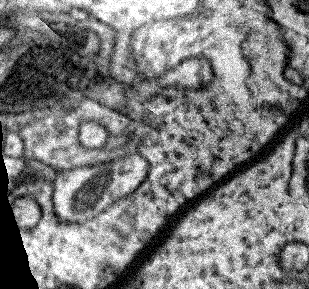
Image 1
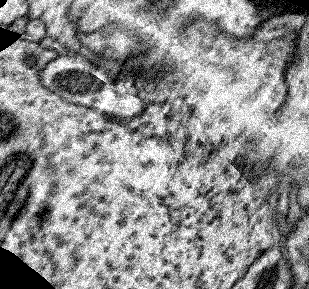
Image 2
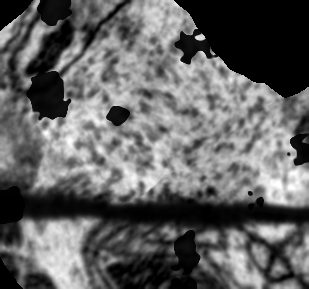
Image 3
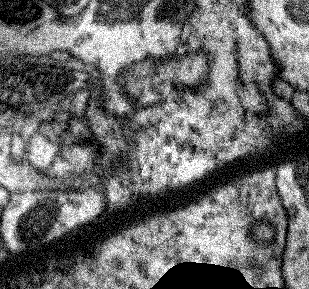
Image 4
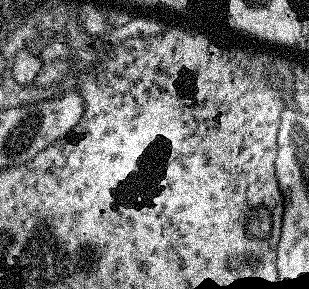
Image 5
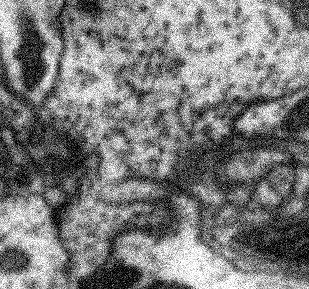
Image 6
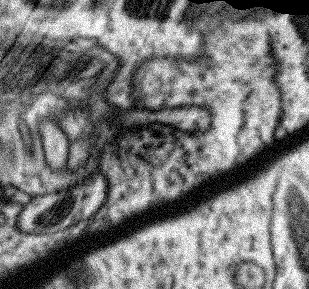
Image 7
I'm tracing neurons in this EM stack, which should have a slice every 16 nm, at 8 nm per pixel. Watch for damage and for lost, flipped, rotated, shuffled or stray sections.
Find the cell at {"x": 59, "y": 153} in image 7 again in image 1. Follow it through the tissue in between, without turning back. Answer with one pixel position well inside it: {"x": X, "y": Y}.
{"x": 94, "y": 136}

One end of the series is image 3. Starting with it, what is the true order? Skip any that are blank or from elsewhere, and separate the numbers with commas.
3, 6, 2, 4, 5, 7, 1

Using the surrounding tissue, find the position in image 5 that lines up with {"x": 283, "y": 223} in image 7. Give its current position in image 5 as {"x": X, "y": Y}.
{"x": 288, "y": 154}

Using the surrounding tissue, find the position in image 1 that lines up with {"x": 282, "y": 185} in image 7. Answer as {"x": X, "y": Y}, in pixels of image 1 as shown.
{"x": 299, "y": 150}

